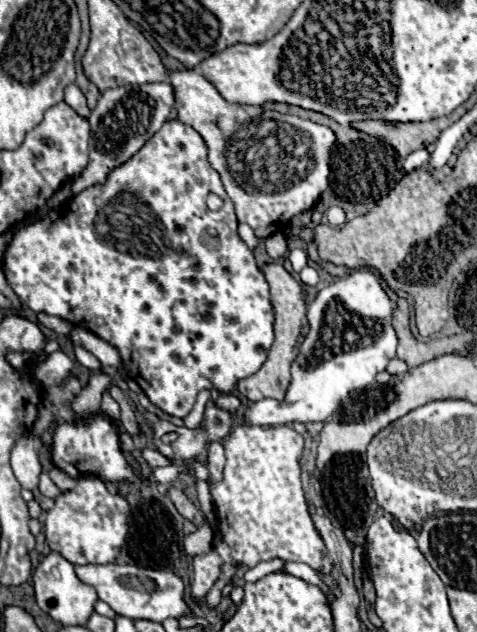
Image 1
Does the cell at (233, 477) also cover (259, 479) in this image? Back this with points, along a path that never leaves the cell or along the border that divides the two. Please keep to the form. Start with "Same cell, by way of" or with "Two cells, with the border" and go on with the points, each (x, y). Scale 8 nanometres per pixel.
Same cell, by way of (243, 483), (249, 478)

